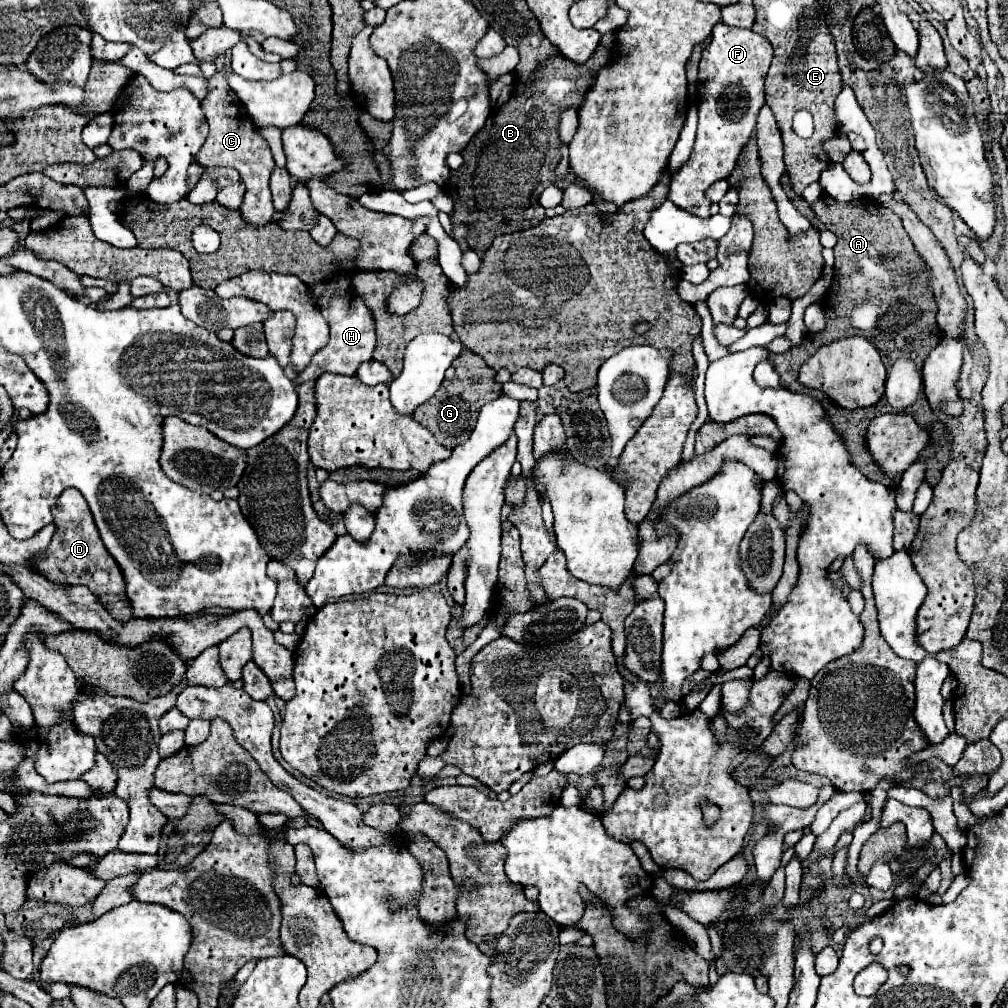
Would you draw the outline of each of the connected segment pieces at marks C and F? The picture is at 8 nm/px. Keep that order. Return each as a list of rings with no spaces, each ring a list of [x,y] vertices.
[[[218,71],[212,79],[208,79],[208,85],[210,85],[210,93],[202,101],[202,109],[208,119],[208,125],[210,125],[210,135],[208,135],[206,143],[202,145],[196,161],[202,167],[212,167],[212,165],[234,167],[240,173],[242,183],[246,185],[244,203],[240,207],[242,219],[254,227],[262,227],[272,221],[274,211],[276,211],[272,207],[272,197],[270,197],[270,189],[268,189],[270,173],[274,169],[274,157],[272,157],[270,145],[252,127],[252,121],[250,121],[246,109],[242,107],[240,99],[232,93],[232,89],[228,89],[224,71]]]
[[[722,21],[712,31],[712,41],[702,51],[702,59],[700,59],[700,73],[698,73],[698,97],[700,99],[696,101],[698,133],[696,133],[694,149],[690,153],[690,159],[680,167],[680,171],[674,173],[672,183],[670,183],[668,199],[672,199],[676,205],[682,205],[682,209],[688,209],[690,213],[696,213],[698,217],[710,215],[712,201],[706,199],[704,191],[708,189],[708,185],[712,185],[718,179],[724,179],[732,173],[744,143],[752,137],[754,125],[758,119],[758,111],[764,105],[764,79],[766,79],[770,61],[772,61],[772,45],[768,43],[768,39],[764,35],[758,35],[752,29],[728,27]]]

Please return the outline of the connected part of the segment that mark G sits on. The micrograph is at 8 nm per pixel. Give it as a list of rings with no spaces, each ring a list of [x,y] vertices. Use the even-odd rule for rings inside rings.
[[[462,349],[460,357],[454,359],[452,367],[456,369],[456,377],[444,381],[442,387],[436,391],[436,395],[428,399],[424,405],[420,405],[420,409],[416,409],[414,413],[414,419],[422,427],[426,427],[436,437],[436,441],[446,449],[454,449],[456,445],[464,443],[476,425],[480,407],[502,395],[502,385],[494,381],[496,373],[488,369],[488,365],[484,365],[484,359],[480,359],[476,353]],[[474,377],[478,377],[478,381],[474,381]]]

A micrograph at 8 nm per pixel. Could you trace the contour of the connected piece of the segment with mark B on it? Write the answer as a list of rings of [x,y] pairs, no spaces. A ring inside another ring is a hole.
[[[598,47],[594,51],[594,55],[590,57],[590,61],[580,65],[580,67],[564,57],[548,59],[548,63],[536,71],[536,79],[532,83],[534,87],[530,85],[528,95],[532,95],[532,93],[534,95],[530,99],[526,99],[526,103],[524,103],[522,91],[514,93],[506,105],[502,105],[490,113],[484,129],[470,141],[468,149],[464,149],[464,153],[462,153],[464,165],[460,169],[452,171],[452,175],[446,183],[446,189],[450,189],[450,191],[446,191],[446,193],[454,201],[454,213],[450,219],[454,219],[454,223],[462,221],[468,227],[466,239],[468,239],[470,249],[476,251],[476,255],[484,257],[484,253],[492,245],[494,237],[498,237],[502,233],[516,233],[516,231],[530,229],[530,227],[536,227],[538,223],[542,223],[544,221],[544,207],[540,205],[538,197],[548,185],[562,183],[562,187],[568,187],[570,183],[580,181],[578,175],[572,171],[568,171],[566,177],[562,177],[562,179],[556,175],[556,167],[562,159],[560,147],[564,145],[560,141],[560,135],[558,135],[558,121],[566,109],[570,109],[570,107],[578,109],[582,105],[586,91],[594,85],[598,71],[610,63],[610,57],[612,55],[608,49]]]

